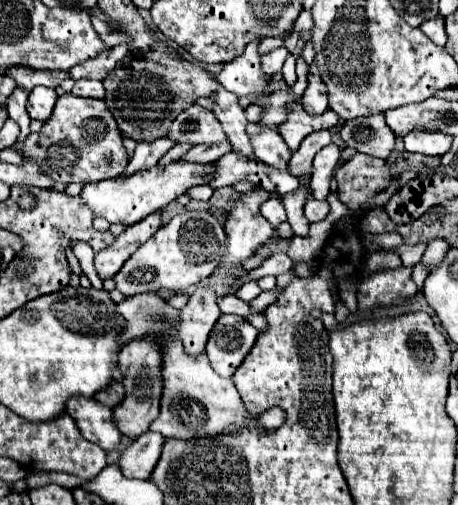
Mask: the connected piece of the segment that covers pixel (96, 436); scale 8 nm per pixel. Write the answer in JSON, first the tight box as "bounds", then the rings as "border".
{"bounds":[66,397,122,451],"border":[[[74,397],[66,407],[66,413],[76,421],[84,439],[100,445],[104,451],[118,449],[122,433],[114,421],[114,415],[98,401],[86,401],[86,397]]]}

